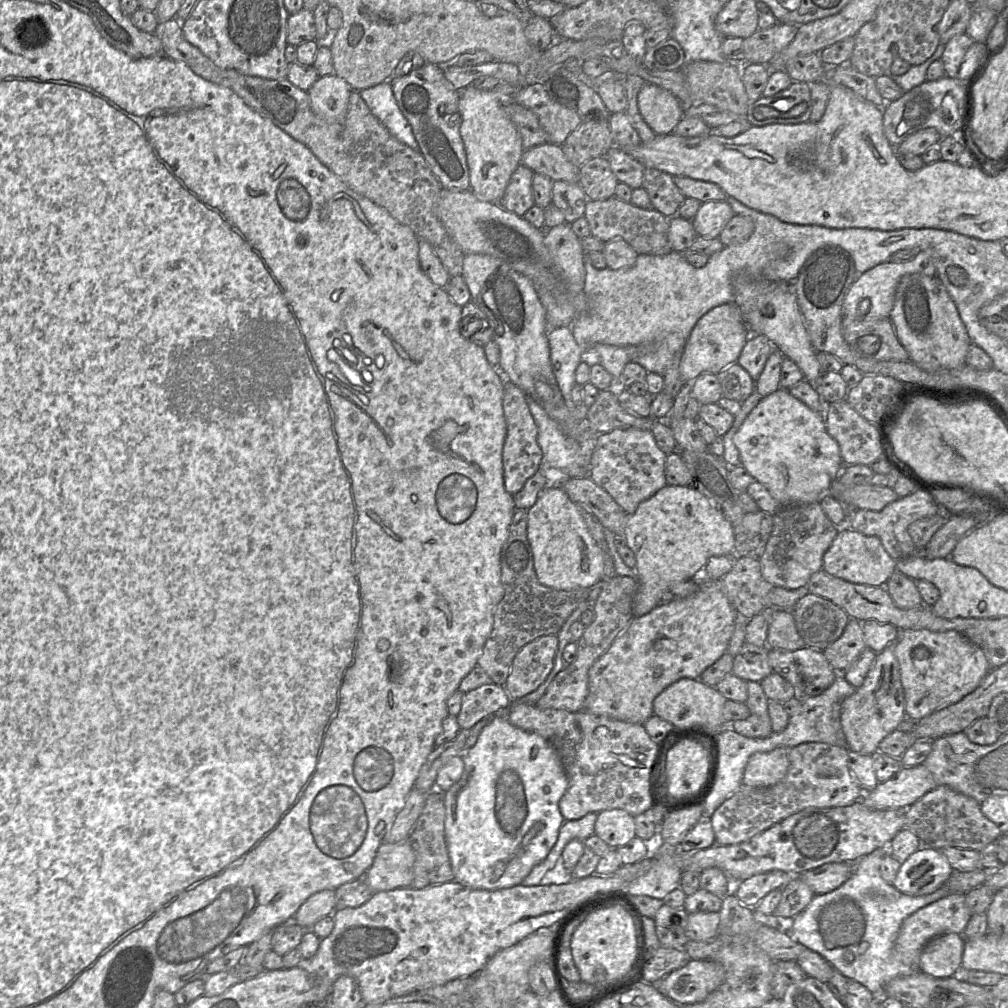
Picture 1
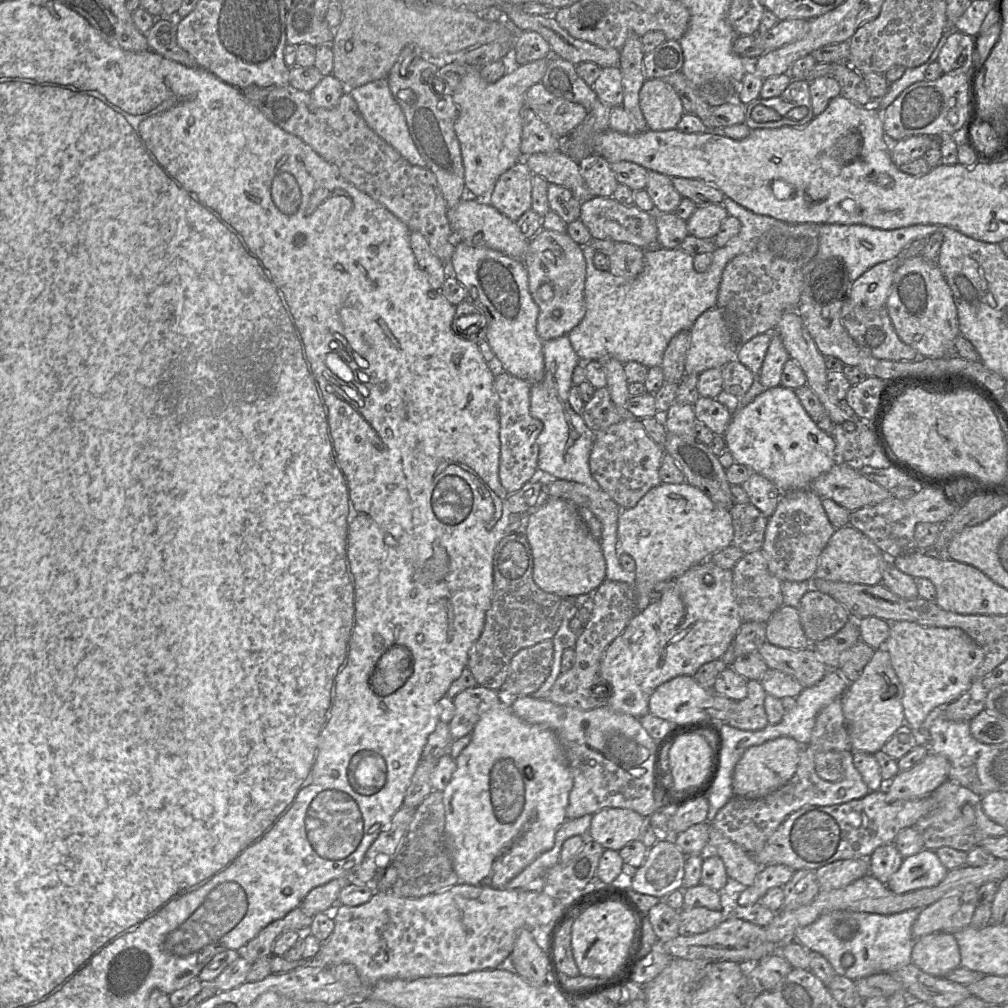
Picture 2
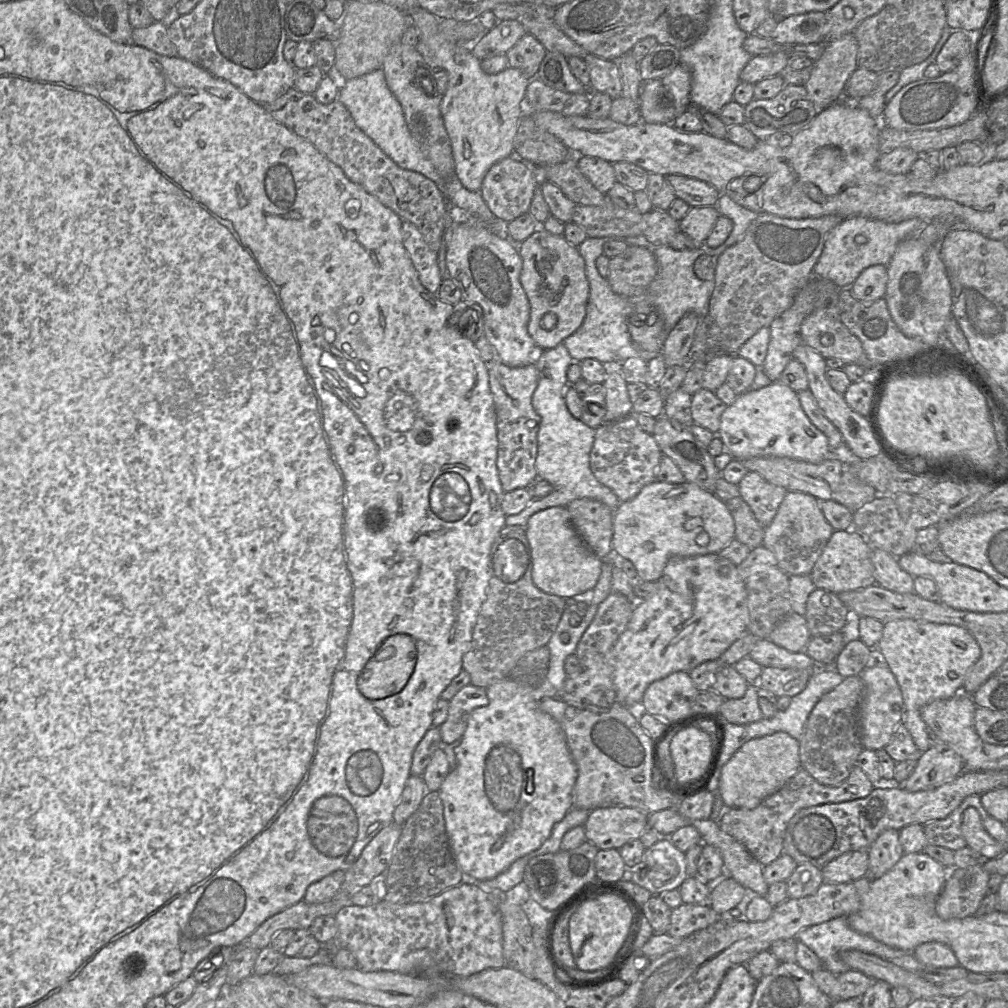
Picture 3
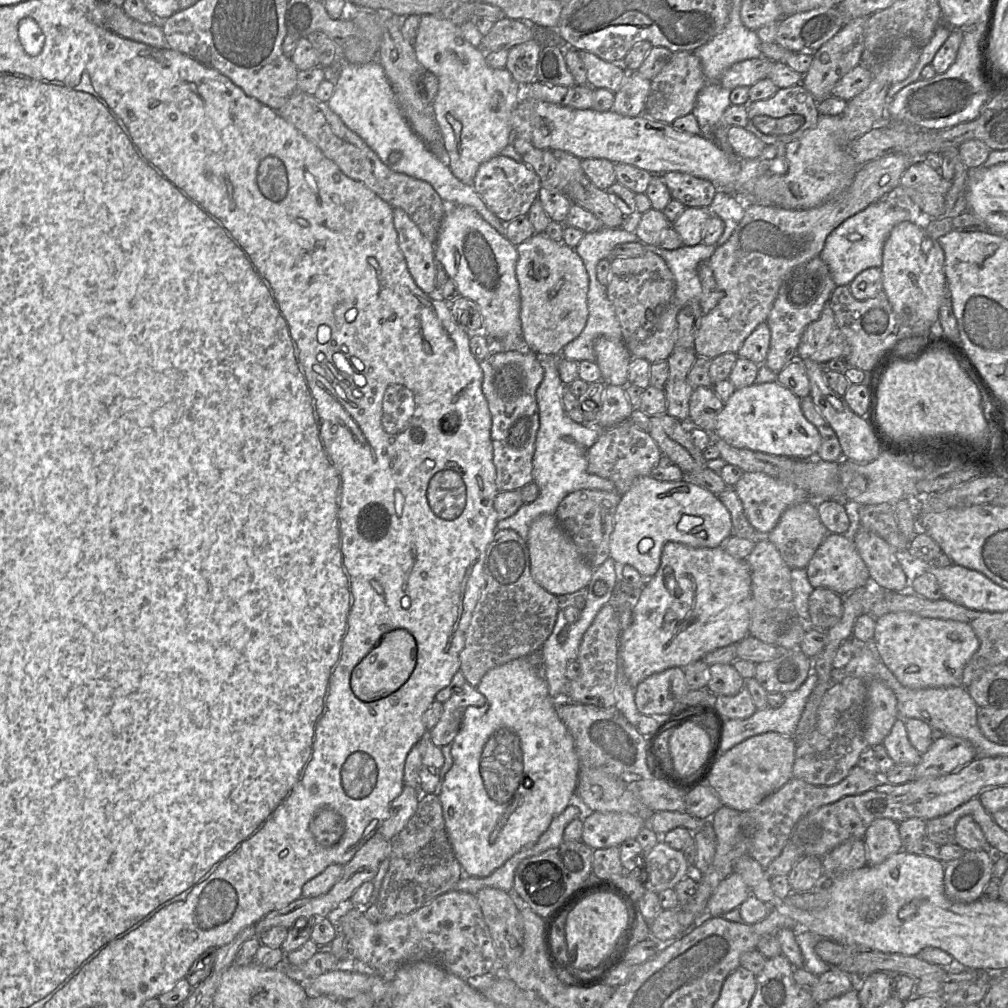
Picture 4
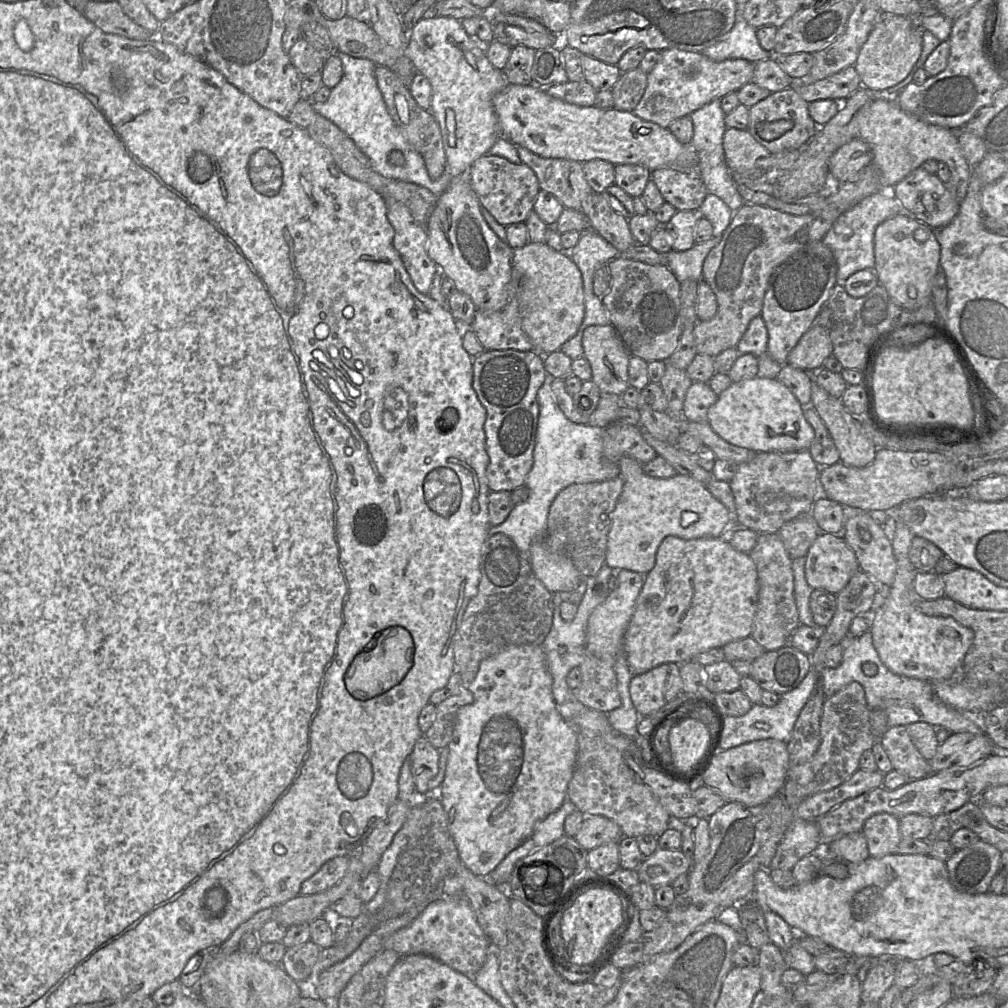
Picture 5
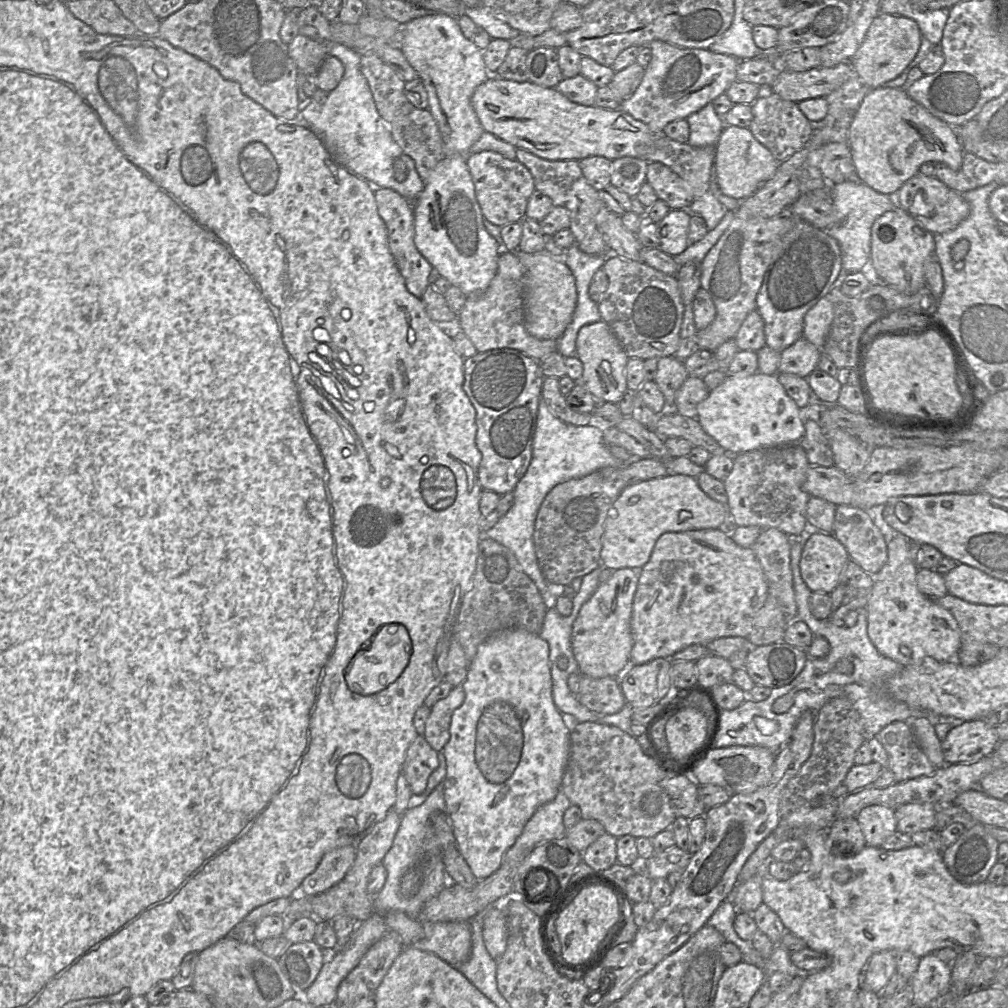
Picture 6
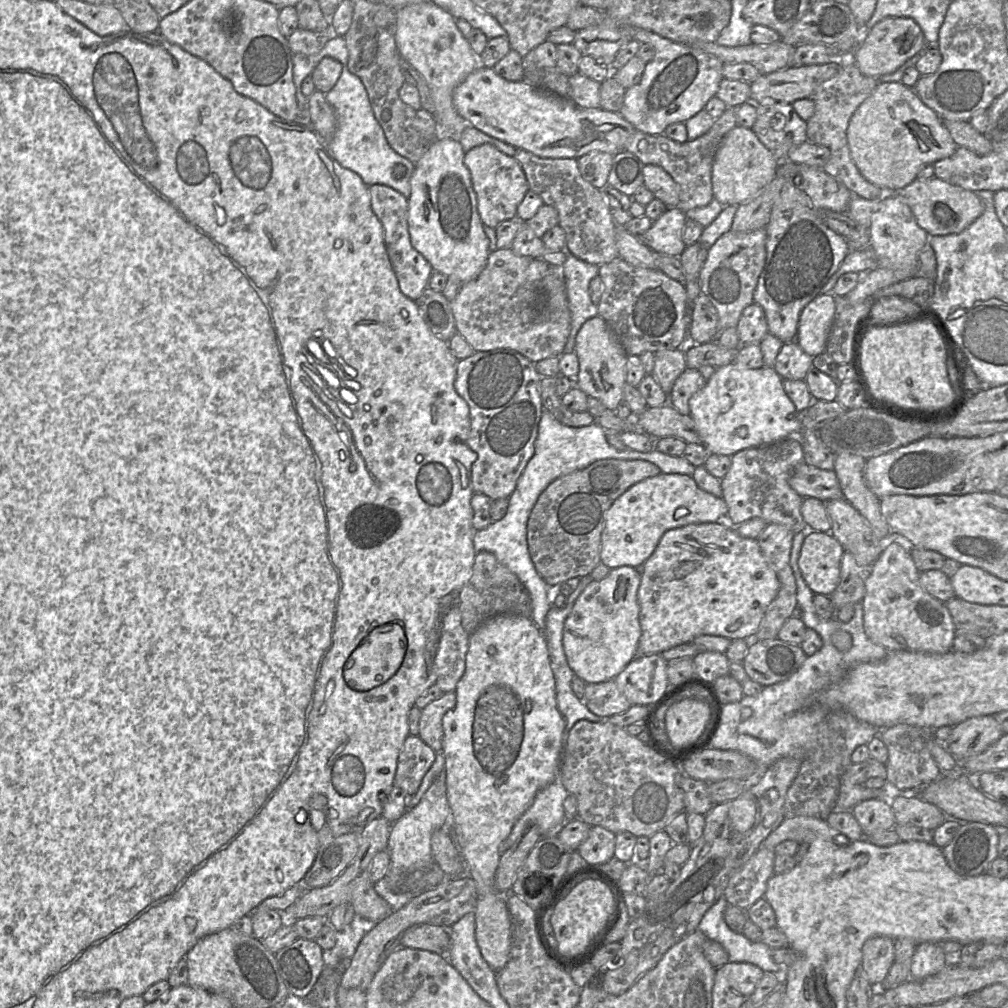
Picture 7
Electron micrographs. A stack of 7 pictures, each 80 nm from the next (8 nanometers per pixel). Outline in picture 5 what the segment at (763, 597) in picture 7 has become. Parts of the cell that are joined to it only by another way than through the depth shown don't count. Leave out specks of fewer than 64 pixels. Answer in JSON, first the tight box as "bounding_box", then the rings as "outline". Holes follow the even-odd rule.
{"bounding_box":[624,536,758,675],"outline":[[[676,536],[665,537],[658,547],[654,567],[644,575],[644,583],[636,600],[628,629],[626,630],[624,651],[631,673],[633,675],[642,674],[664,663],[683,664],[692,661],[701,652],[717,647],[722,648],[732,641],[751,636],[757,611],[758,590],[757,569],[749,553],[737,551],[725,537],[706,537],[691,540],[685,540]]]}

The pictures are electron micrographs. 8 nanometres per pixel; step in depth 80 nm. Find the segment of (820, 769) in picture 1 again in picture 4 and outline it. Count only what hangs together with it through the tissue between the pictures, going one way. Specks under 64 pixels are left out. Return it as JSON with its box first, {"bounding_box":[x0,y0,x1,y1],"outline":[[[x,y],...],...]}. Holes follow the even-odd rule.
{"bounding_box":[749,765,880,867],"outline":[[[857,765],[838,784],[831,786],[816,786],[804,780],[792,778],[783,787],[762,800],[756,807],[749,810],[750,816],[756,822],[756,833],[752,840],[749,854],[763,867],[780,855],[790,840],[795,825],[807,814],[823,805],[834,803],[846,796],[859,795],[874,788],[880,781],[879,774],[873,774]]]}

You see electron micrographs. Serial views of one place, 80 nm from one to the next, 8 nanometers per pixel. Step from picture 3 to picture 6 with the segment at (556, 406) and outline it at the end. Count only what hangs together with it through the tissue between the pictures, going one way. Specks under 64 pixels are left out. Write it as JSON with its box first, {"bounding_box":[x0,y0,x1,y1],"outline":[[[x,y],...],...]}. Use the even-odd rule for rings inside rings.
{"bounding_box":[480,398,629,609],"outline":[[[541,398],[538,407],[537,426],[532,445],[532,459],[527,471],[513,490],[513,505],[492,528],[487,531],[481,531],[480,534],[480,541],[486,538],[490,538],[509,548],[513,552],[523,571],[531,578],[531,580],[535,583],[538,590],[542,594],[548,609],[553,607],[555,604],[555,597],[552,595],[552,593],[555,591],[555,588],[553,588],[545,580],[536,557],[533,543],[535,520],[545,496],[557,484],[573,478],[584,477],[601,468],[622,467],[629,464],[617,459],[610,453],[609,446],[605,443],[603,438],[604,425],[606,424],[593,423],[586,426],[575,426],[564,422],[551,413],[547,404]]]}

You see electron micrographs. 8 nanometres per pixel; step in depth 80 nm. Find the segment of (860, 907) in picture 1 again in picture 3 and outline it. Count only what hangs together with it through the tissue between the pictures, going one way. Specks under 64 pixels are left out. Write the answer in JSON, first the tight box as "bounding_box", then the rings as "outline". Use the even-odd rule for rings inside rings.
{"bounding_box":[794,916,909,975],"outline":[[[844,916],[835,917],[831,920],[802,929],[795,935],[794,938],[795,940],[801,941],[818,956],[822,962],[823,969],[826,969],[835,975],[839,975],[850,970],[850,967],[842,962],[839,957],[839,953],[844,950],[859,950],[878,956],[889,962],[891,962],[891,959],[893,958],[909,953],[885,945],[871,936],[853,930],[849,926],[847,918]]]}

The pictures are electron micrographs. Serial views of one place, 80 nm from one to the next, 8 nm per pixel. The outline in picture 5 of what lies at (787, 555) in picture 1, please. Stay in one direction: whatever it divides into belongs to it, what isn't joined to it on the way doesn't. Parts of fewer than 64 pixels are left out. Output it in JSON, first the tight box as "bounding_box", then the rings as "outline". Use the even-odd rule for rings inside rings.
{"bounding_box":[778,513,819,560],"outline":[[[811,513],[801,514],[786,522],[778,531],[792,560],[805,557],[819,534],[819,526]]]}

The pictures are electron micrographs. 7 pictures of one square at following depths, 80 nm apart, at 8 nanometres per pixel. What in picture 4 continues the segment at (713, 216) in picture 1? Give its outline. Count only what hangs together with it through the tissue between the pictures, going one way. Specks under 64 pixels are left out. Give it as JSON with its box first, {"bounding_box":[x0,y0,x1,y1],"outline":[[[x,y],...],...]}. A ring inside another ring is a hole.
{"bounding_box":[671,207,710,246],"outline":[[[689,207],[671,223],[671,227],[680,235],[683,246],[695,246],[702,243],[702,231],[710,216],[708,208]]]}

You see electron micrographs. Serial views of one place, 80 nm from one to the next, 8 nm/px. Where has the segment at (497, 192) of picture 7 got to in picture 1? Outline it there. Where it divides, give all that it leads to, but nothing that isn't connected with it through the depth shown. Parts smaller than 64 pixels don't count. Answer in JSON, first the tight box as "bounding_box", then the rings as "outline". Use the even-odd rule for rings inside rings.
{"bounding_box":[499,163,534,217],"outline":[[[521,163],[513,172],[499,205],[505,210],[523,217],[534,205],[533,175],[534,172]]]}

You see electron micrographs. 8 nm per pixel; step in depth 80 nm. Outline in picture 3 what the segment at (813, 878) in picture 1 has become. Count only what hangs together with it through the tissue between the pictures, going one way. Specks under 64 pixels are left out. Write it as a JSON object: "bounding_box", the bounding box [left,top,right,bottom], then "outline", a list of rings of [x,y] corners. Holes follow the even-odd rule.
{"bounding_box":[822,850,869,883],"outline":[[[867,850],[849,851],[826,863],[822,868],[824,882],[847,883],[869,873]]]}

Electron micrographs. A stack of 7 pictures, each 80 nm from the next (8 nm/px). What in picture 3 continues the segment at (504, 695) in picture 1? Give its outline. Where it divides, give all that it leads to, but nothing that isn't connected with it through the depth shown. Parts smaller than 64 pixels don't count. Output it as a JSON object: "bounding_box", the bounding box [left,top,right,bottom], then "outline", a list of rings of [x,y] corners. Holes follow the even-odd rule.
{"bounding_box":[439,684,488,744],"outline":[[[472,684],[461,688],[449,701],[447,719],[439,726],[442,744],[450,744],[461,739],[471,712],[488,703],[485,688]]]}

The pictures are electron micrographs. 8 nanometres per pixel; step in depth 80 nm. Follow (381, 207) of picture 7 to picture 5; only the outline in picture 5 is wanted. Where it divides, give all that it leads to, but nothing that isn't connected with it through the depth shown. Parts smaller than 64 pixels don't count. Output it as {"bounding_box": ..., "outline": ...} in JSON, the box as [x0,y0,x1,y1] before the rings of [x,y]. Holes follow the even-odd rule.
{"bounding_box":[386,199,438,295],"outline":[[[386,199],[387,219],[394,229],[393,247],[399,253],[403,265],[410,276],[415,288],[424,295],[428,295],[434,275],[438,272],[436,263],[427,253],[427,232],[412,216],[410,210],[401,202]]]}

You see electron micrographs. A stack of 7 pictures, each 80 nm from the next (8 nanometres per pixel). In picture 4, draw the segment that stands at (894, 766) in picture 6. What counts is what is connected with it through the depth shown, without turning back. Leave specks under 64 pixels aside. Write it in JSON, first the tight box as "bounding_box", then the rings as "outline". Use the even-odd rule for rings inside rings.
{"bounding_box":[882,718,922,766],"outline":[[[901,718],[893,724],[882,745],[896,765],[917,766],[921,761],[922,754],[909,741],[905,722]]]}

